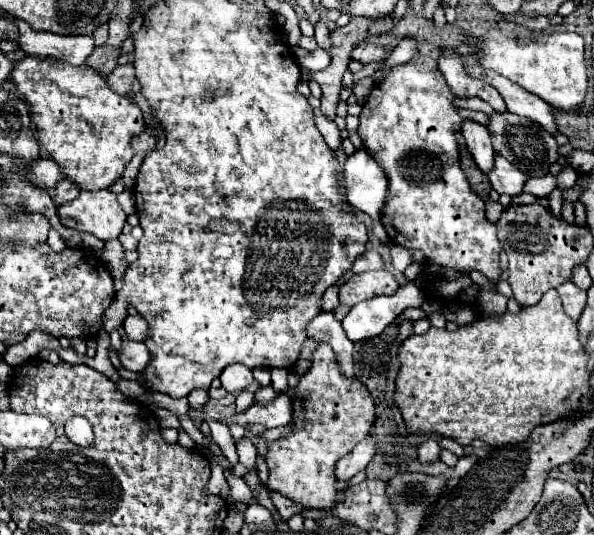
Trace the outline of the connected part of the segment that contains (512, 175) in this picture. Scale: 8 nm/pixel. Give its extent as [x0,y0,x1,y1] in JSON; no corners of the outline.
[488,153,526,196]

